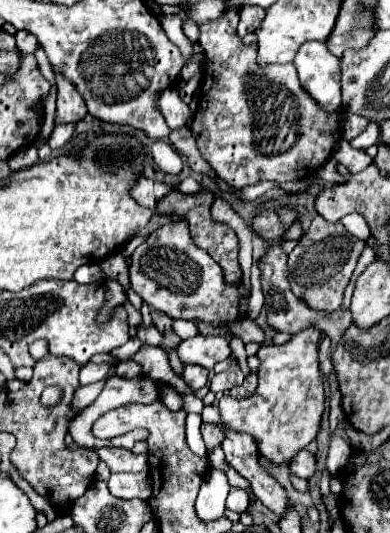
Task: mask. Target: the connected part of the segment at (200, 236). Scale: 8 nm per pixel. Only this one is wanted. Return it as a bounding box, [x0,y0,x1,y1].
[157,188,241,282]

